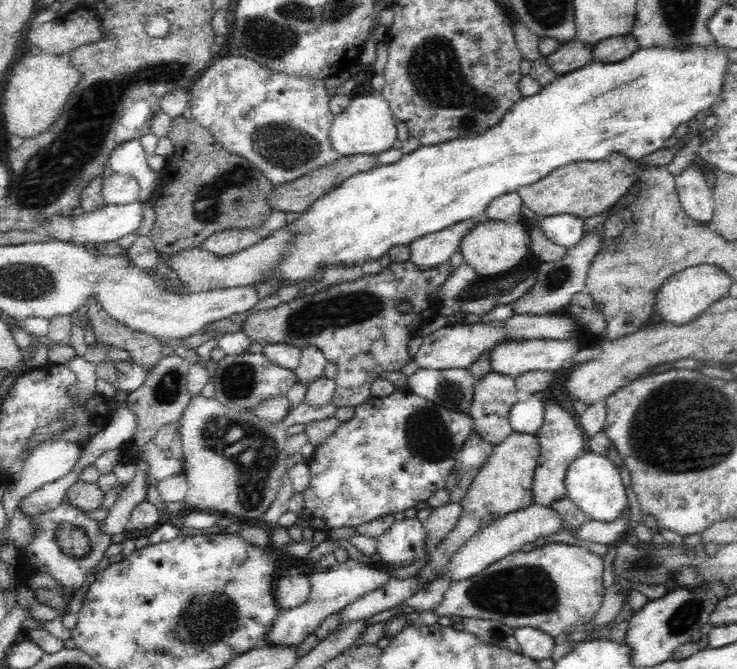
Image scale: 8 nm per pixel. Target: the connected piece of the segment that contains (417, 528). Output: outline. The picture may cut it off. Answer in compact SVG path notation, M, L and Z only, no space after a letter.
M414 518L397 520L377 538L377 553L385 563L403 568L414 564L426 548L426 532L423 522Z

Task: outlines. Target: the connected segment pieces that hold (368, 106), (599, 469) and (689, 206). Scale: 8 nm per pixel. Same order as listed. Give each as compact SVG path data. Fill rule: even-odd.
M375 91L368 96L353 94L346 110L336 115L332 122L329 136L332 148L335 148L341 157L356 154L378 155L392 148L397 140L396 122L389 103L380 92Z
M586 449L566 471L566 496L591 519L605 523L612 522L628 506L628 496L618 470L616 464L606 456Z
M687 163L687 167L676 175L675 186L688 217L708 224L713 217L713 188L708 186L706 170Z

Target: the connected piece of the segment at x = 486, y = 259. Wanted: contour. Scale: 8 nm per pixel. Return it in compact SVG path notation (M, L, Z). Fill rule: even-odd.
M486 218L462 238L458 251L465 263L480 275L503 275L531 254L527 226L522 219L497 221Z

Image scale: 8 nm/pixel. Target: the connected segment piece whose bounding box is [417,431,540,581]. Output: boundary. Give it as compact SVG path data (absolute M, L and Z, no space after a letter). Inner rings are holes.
M513 431L500 444L493 447L486 464L478 470L478 474L470 483L466 496L460 502L463 511L456 526L431 552L426 566L418 572L417 576L422 581L438 579L445 572L444 566L454 554L459 552L459 549L481 529L490 526L495 520L507 514L528 508L534 503L532 482L539 457L540 445L536 435L525 435Z

